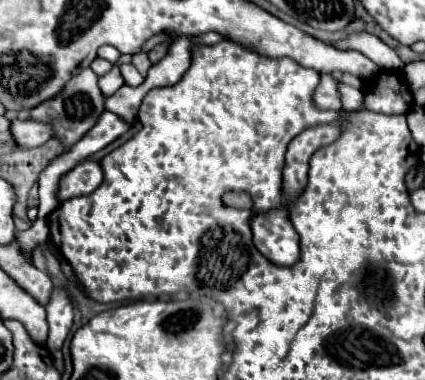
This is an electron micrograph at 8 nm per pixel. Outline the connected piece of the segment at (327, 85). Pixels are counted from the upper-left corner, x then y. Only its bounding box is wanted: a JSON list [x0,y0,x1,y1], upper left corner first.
[314,73,342,109]

